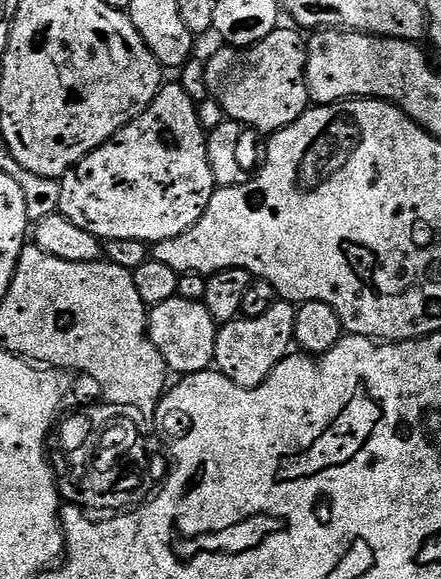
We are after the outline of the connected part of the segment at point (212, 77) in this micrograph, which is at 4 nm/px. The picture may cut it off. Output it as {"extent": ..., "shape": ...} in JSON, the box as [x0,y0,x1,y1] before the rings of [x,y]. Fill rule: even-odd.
{"extent":[206,39,309,134],"shape":[[[270,39],[262,40],[256,44],[252,44],[249,48],[244,48],[242,50],[238,48],[232,48],[230,46],[220,47],[220,52],[215,52],[211,56],[211,60],[206,61],[206,84],[207,91],[213,97],[214,102],[216,102],[220,107],[223,108],[223,114],[226,119],[236,120],[241,126],[246,126],[247,124],[251,128],[256,128],[259,132],[267,132],[266,134],[274,134],[281,131],[283,128],[288,128],[301,115],[303,112],[307,111],[309,107],[309,97],[307,94],[307,86],[305,83],[305,52],[302,47],[299,48],[282,48],[279,44],[271,44]]]}

